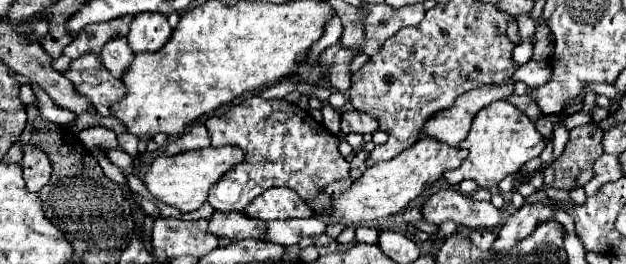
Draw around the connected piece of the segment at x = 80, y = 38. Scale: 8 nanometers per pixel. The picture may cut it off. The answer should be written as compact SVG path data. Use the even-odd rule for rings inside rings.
M120 17L120 19L108 21L108 23L86 25L76 35L76 39L64 48L63 55L70 57L72 60L84 55L84 53L94 53L94 55L100 57L100 51L108 43L108 39L128 35L130 21L132 21L132 17Z

